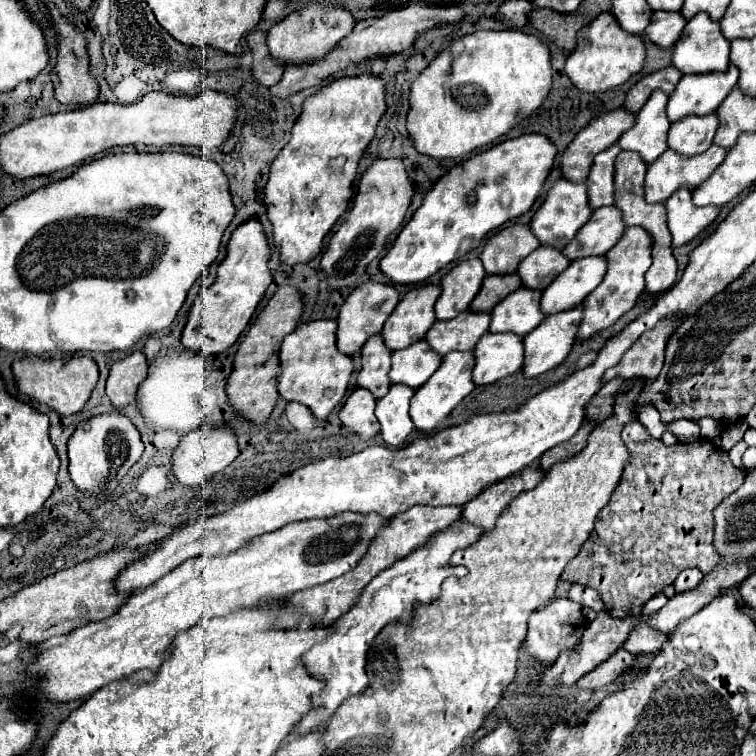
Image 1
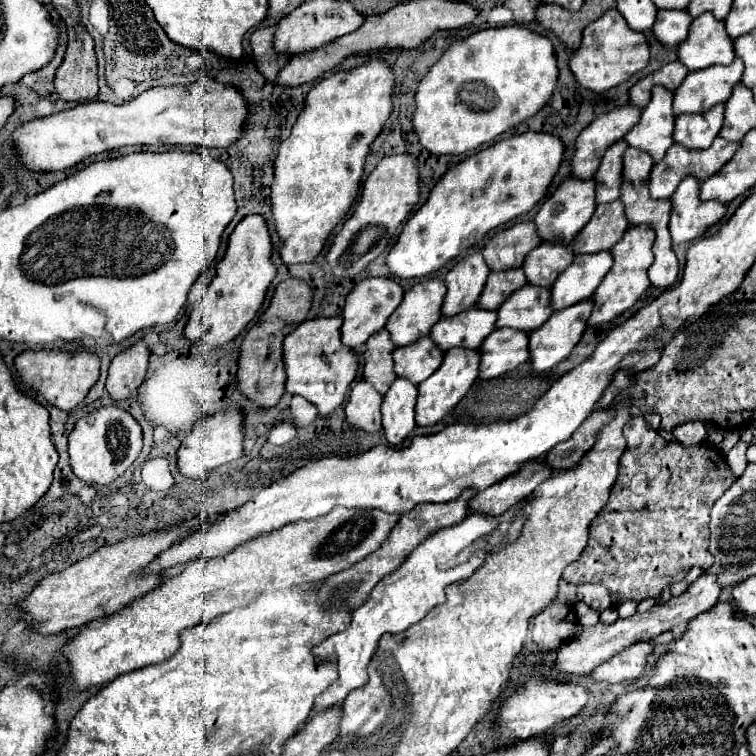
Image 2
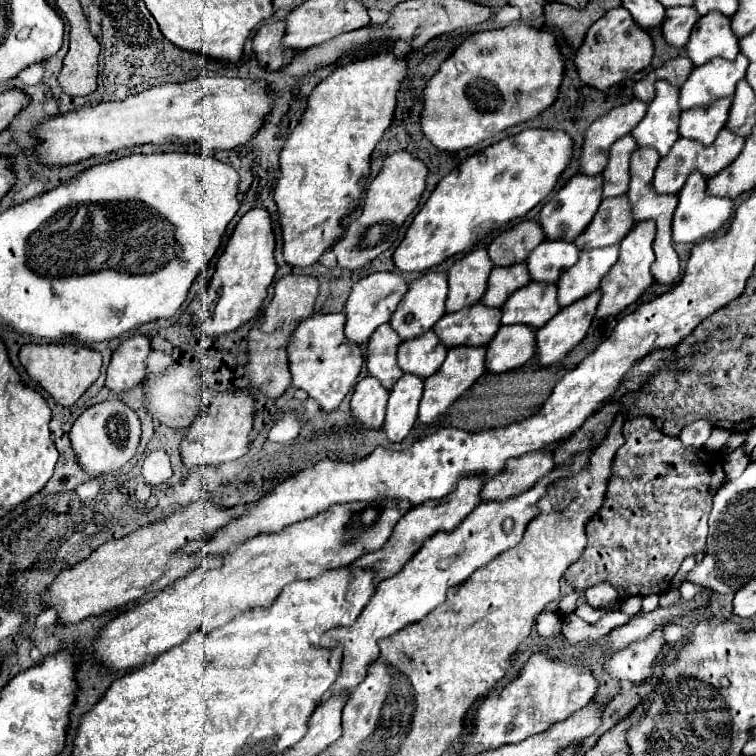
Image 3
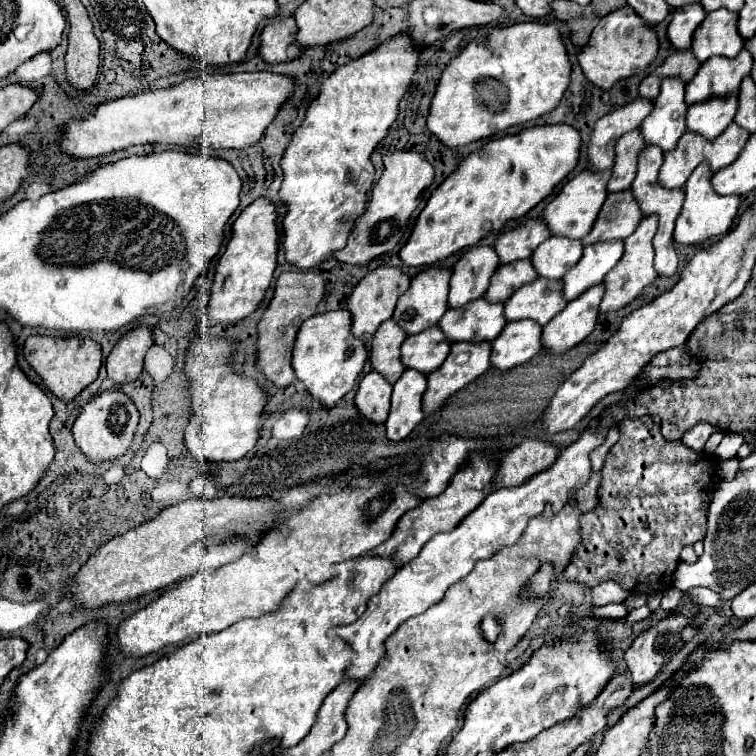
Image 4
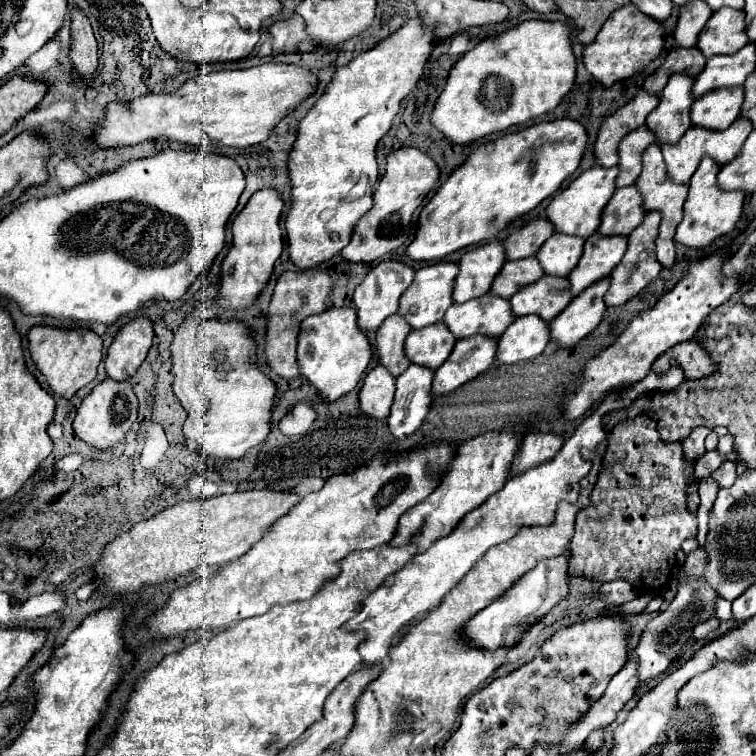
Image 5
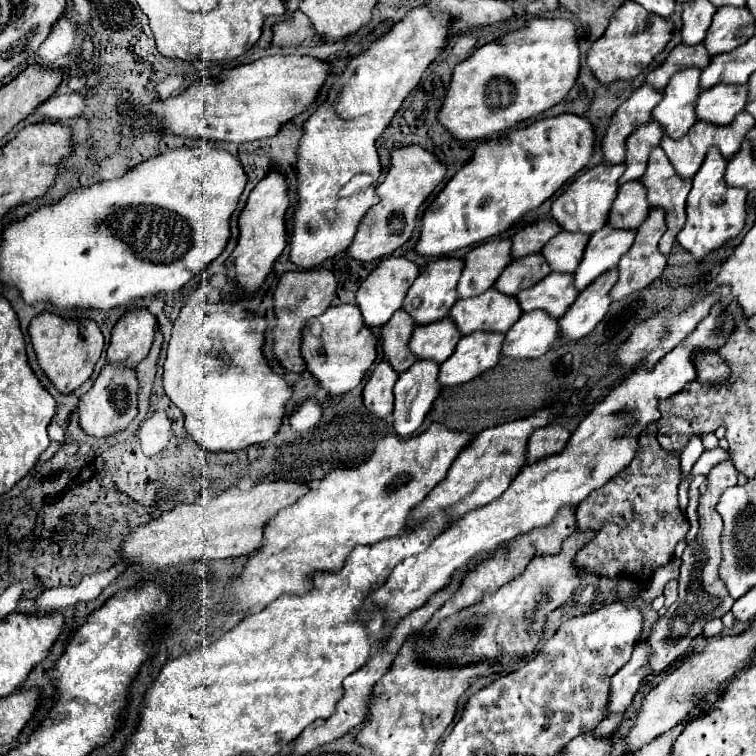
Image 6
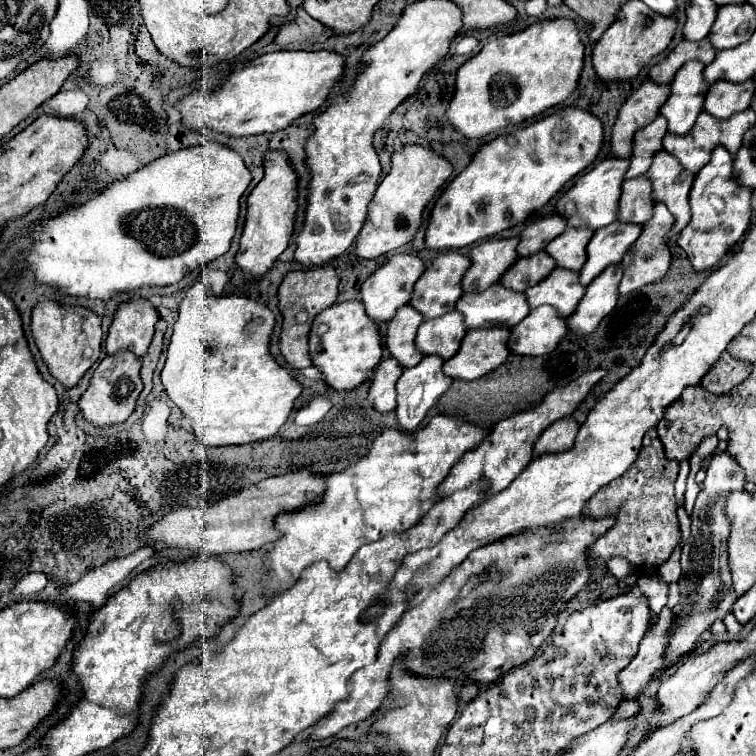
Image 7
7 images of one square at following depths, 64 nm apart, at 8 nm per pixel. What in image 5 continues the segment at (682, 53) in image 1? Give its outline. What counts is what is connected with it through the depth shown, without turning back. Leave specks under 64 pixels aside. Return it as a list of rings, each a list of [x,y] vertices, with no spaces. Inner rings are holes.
[[[720,8],[710,16],[704,32],[700,32],[696,48],[706,58],[710,58],[716,54],[732,56],[746,44],[748,36],[744,32],[744,12],[734,8]]]

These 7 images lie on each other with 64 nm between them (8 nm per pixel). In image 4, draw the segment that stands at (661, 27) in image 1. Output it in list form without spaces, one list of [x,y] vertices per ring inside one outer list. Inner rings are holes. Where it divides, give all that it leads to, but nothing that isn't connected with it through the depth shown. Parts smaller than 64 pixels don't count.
[[[698,2],[672,10],[672,22],[668,24],[668,38],[670,38],[672,46],[680,48],[680,50],[690,48],[692,34],[704,18],[706,18],[706,14]]]

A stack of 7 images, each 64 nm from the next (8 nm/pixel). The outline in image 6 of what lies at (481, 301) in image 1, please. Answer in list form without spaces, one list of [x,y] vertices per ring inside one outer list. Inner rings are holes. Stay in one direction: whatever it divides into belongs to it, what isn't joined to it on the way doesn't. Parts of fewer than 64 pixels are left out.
[[[532,254],[526,258],[512,260],[496,280],[494,288],[508,296],[516,296],[520,290],[530,288],[532,284],[536,284],[548,274],[550,274],[550,268],[546,260],[540,254]]]

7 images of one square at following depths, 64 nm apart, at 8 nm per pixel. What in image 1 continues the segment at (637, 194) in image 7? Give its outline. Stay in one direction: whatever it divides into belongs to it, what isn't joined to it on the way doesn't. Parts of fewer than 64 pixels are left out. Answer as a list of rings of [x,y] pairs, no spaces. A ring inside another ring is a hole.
[[[606,206],[594,210],[590,220],[578,230],[574,240],[562,250],[568,260],[578,260],[584,256],[604,256],[612,244],[616,244],[626,230],[618,208]]]

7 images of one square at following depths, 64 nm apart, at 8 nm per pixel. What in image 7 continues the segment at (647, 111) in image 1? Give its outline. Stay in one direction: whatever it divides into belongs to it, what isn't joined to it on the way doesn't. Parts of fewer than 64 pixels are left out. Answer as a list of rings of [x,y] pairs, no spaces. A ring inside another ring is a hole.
[[[692,60],[676,72],[672,84],[670,84],[670,96],[660,108],[660,116],[668,120],[668,132],[672,134],[686,134],[698,114],[702,112],[702,102],[708,92],[708,84],[702,78],[704,66],[700,62]]]

